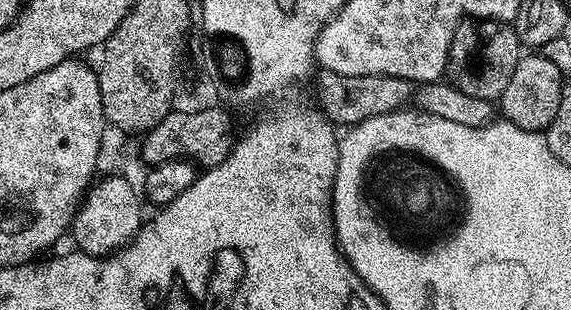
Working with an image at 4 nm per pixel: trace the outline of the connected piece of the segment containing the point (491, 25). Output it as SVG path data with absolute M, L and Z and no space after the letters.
M465 18L454 30L454 38L450 42L448 51L447 79L462 94L470 94L470 98L499 101L502 90L506 90L506 82L510 82L510 74L514 74L514 66L518 66L522 55L522 45L516 36L515 27L511 23L498 20L482 20L479 18Z

